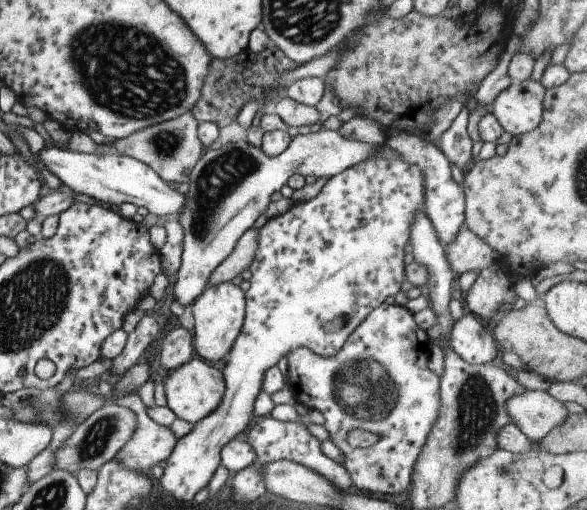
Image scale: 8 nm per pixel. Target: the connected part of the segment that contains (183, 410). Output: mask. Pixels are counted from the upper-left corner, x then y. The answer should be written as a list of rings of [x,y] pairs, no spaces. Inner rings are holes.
[[[200,358],[191,359],[180,369],[171,371],[164,385],[168,401],[167,408],[176,414],[177,419],[184,420],[190,425],[196,425],[204,418],[210,417],[210,414],[213,414],[218,406],[221,406],[226,391],[223,372]]]

